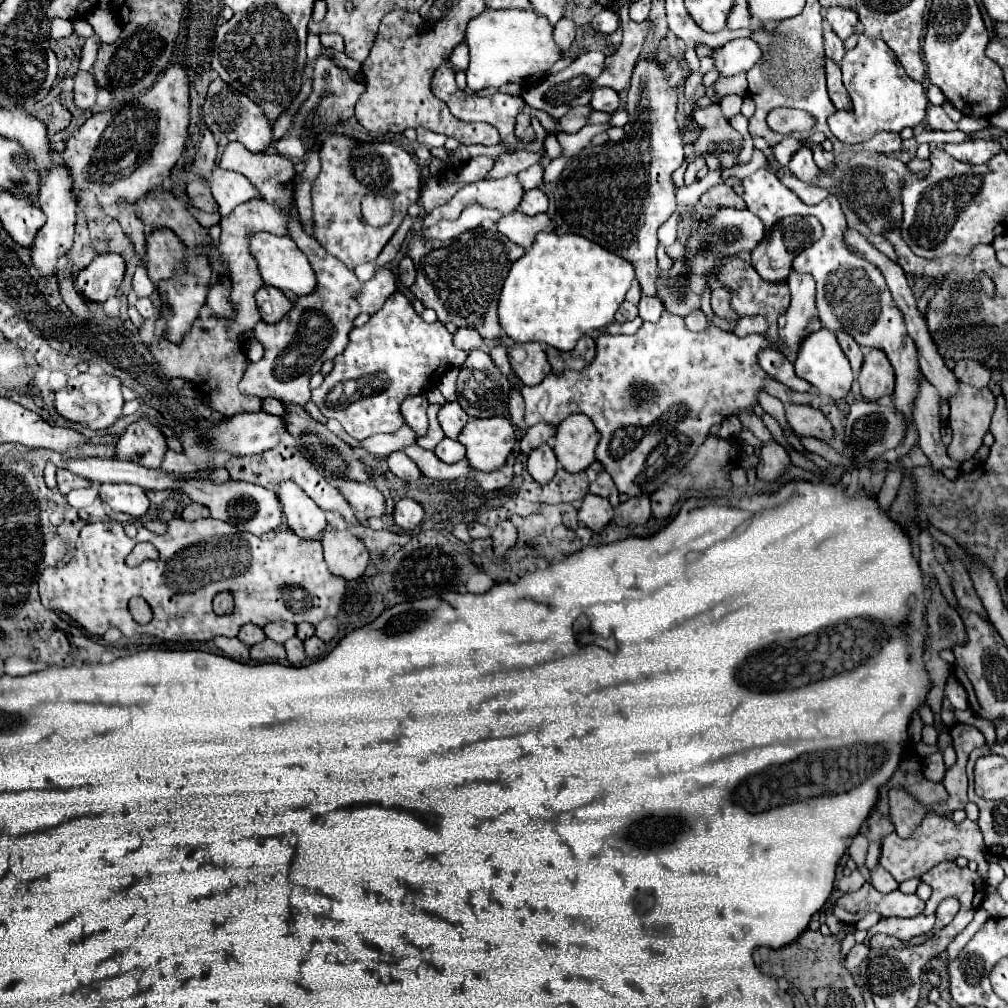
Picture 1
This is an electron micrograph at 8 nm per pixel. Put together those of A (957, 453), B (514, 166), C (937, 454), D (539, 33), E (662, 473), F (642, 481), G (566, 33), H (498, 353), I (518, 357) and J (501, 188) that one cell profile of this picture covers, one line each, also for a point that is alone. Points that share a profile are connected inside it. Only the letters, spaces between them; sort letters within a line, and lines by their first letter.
A
B
C
D
E F
G
H
I
J

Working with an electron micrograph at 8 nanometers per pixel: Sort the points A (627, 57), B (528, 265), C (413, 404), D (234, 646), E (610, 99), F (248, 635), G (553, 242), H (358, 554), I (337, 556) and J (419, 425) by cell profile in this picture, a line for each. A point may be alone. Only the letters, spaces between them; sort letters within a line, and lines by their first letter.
A
B G
C J
D
E
F
H I

